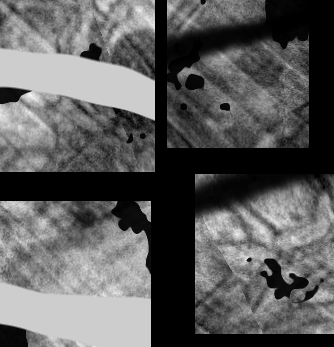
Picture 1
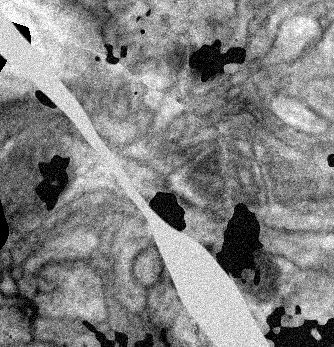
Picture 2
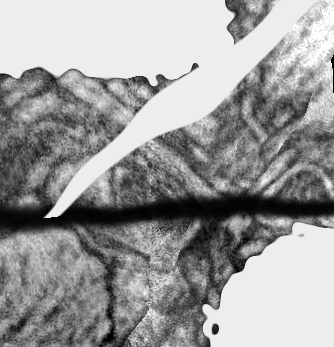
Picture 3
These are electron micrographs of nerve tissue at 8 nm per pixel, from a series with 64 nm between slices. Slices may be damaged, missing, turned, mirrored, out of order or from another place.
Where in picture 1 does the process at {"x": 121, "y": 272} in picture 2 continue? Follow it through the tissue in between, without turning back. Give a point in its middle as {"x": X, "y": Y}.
{"x": 261, "y": 233}

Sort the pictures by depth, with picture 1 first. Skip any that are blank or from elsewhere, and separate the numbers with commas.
1, 2, 3

